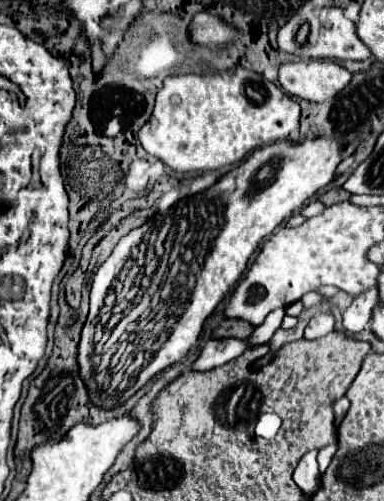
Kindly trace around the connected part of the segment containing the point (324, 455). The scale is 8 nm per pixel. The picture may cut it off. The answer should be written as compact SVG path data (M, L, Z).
M333 441L333 445L327 445L327 447L321 447L321 449L319 449L317 463L319 463L319 471L321 475L325 472L325 469L329 467L329 463L331 463L335 451L337 451L337 441Z

